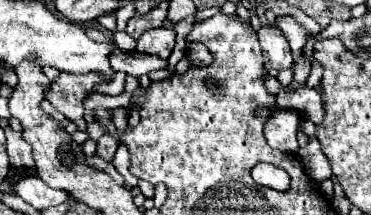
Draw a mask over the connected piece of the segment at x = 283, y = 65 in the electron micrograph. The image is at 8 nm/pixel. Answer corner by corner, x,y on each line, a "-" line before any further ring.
262,27
258,31
258,41
264,55
264,67
268,71
280,71
288,69
292,65
292,51
284,37
284,33
278,27

